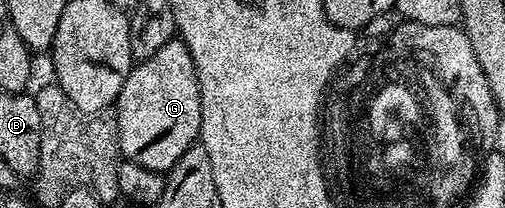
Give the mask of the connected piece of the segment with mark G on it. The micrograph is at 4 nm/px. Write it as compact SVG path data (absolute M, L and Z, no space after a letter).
M181 39L164 43L152 59L137 62L131 68L128 79L124 79L124 87L120 87L120 95L116 102L116 120L118 122L118 148L125 160L150 169L153 173L165 174L188 151L190 145L199 140L202 132L202 104L200 103L200 87L196 79L196 67L192 63L192 55Z

